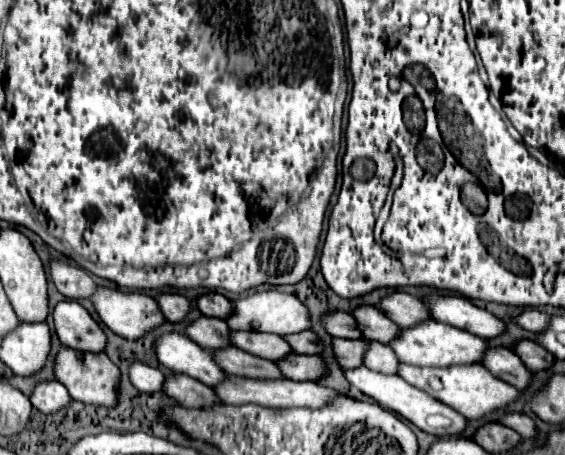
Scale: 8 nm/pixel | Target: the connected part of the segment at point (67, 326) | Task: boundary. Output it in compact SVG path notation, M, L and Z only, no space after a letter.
M74 300L54 308L54 326L60 342L78 352L104 352L106 334L100 324Z

